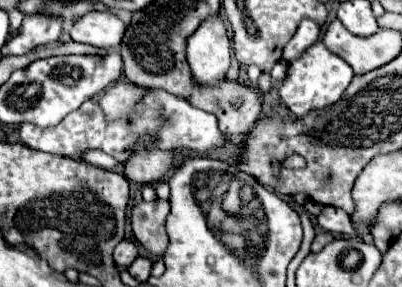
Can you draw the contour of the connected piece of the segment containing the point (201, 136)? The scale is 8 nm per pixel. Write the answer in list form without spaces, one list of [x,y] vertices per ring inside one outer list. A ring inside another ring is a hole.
[[[146,90],[144,98],[138,102],[134,112],[124,120],[108,122],[104,118],[102,108],[98,106],[96,98],[88,98],[86,104],[82,104],[78,110],[70,112],[60,124],[52,128],[40,128],[36,124],[20,124],[20,140],[42,152],[50,152],[64,158],[80,158],[88,150],[102,150],[110,154],[112,158],[126,162],[126,158],[132,156],[132,150],[142,136],[152,136],[154,146],[158,150],[194,150],[198,154],[212,152],[214,148],[222,148],[226,144],[226,138],[222,132],[218,132],[218,120],[210,112],[204,112],[200,108],[194,108],[188,100],[168,94],[166,90]]]

